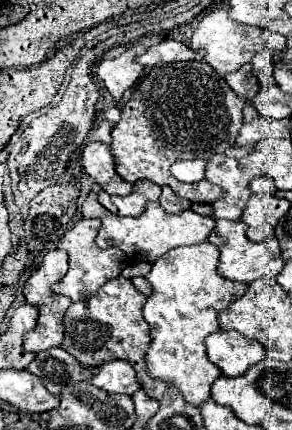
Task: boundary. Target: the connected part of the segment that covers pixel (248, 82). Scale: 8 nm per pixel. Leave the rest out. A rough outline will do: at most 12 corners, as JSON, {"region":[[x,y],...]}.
{"region":[[252,65],[226,75],[232,91],[246,101],[244,123],[258,111],[252,99],[258,93],[258,79]]}

